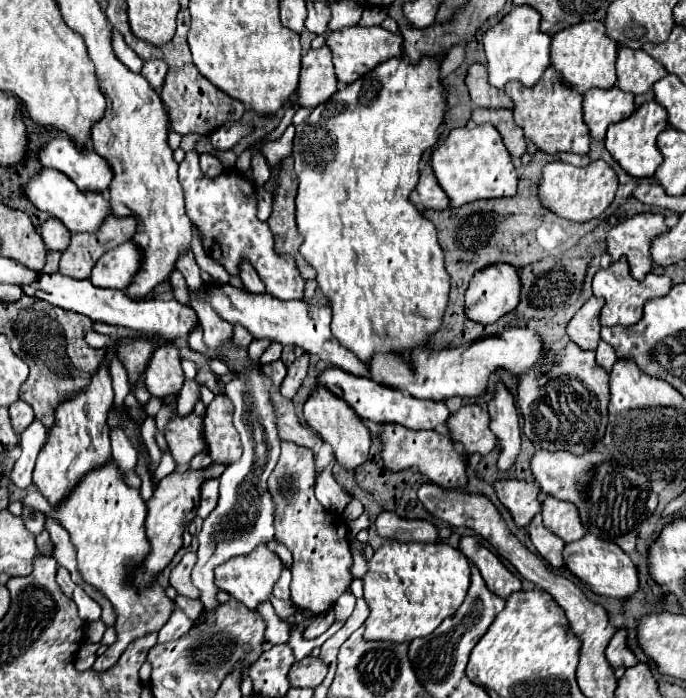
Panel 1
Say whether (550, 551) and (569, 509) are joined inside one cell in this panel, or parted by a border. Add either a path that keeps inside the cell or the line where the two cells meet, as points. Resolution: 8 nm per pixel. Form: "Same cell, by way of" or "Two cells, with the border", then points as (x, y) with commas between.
Two cells, with the border (540, 514), (542, 515), (543, 525), (557, 535), (557, 537), (562, 537), (566, 544)

